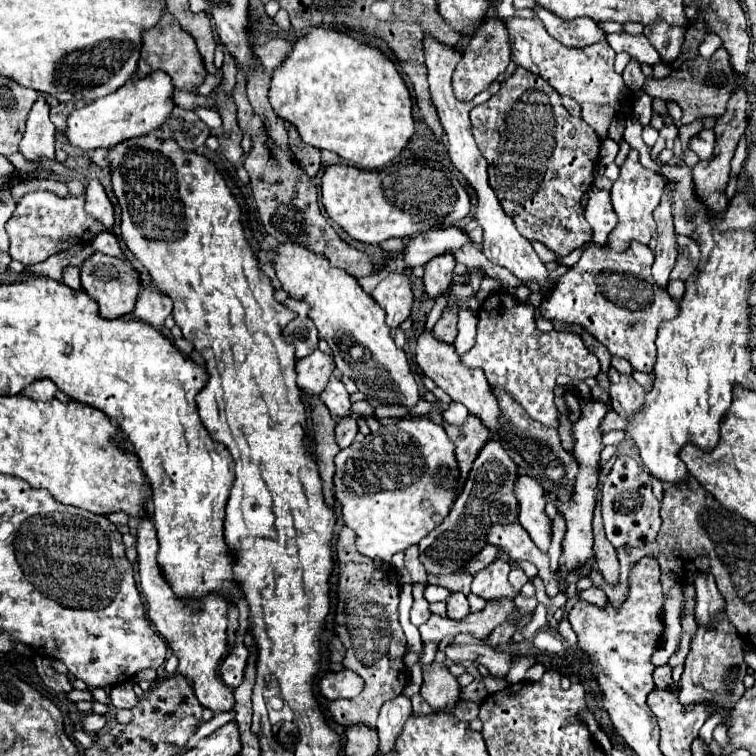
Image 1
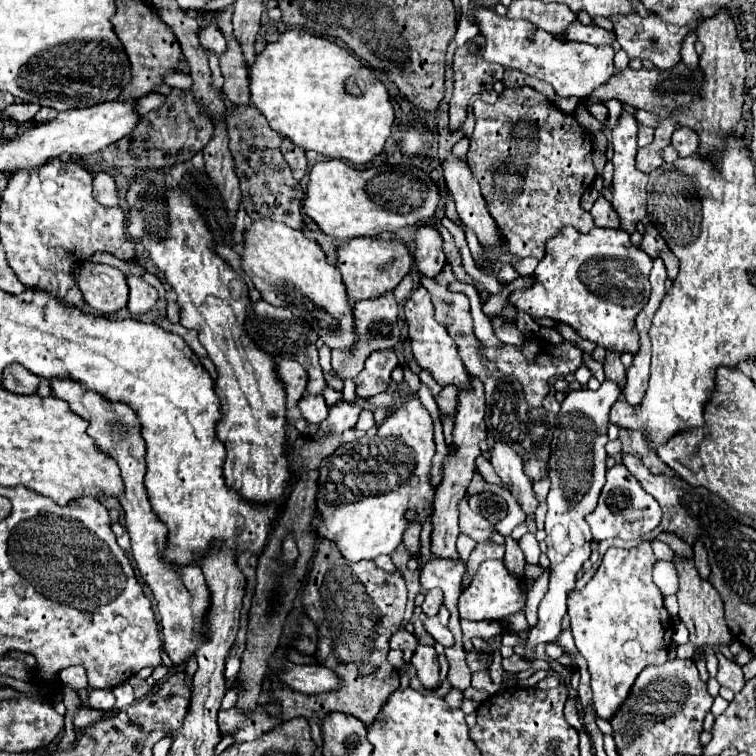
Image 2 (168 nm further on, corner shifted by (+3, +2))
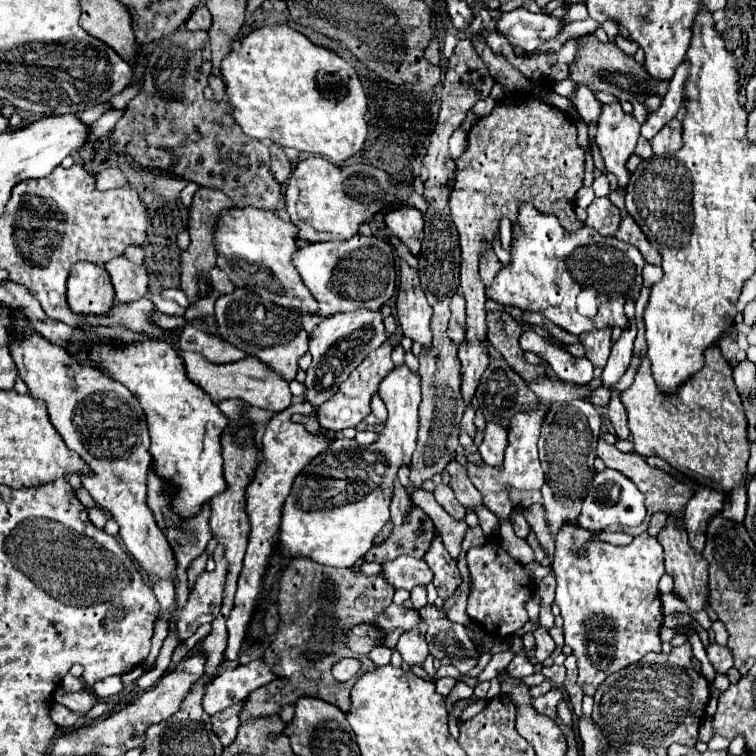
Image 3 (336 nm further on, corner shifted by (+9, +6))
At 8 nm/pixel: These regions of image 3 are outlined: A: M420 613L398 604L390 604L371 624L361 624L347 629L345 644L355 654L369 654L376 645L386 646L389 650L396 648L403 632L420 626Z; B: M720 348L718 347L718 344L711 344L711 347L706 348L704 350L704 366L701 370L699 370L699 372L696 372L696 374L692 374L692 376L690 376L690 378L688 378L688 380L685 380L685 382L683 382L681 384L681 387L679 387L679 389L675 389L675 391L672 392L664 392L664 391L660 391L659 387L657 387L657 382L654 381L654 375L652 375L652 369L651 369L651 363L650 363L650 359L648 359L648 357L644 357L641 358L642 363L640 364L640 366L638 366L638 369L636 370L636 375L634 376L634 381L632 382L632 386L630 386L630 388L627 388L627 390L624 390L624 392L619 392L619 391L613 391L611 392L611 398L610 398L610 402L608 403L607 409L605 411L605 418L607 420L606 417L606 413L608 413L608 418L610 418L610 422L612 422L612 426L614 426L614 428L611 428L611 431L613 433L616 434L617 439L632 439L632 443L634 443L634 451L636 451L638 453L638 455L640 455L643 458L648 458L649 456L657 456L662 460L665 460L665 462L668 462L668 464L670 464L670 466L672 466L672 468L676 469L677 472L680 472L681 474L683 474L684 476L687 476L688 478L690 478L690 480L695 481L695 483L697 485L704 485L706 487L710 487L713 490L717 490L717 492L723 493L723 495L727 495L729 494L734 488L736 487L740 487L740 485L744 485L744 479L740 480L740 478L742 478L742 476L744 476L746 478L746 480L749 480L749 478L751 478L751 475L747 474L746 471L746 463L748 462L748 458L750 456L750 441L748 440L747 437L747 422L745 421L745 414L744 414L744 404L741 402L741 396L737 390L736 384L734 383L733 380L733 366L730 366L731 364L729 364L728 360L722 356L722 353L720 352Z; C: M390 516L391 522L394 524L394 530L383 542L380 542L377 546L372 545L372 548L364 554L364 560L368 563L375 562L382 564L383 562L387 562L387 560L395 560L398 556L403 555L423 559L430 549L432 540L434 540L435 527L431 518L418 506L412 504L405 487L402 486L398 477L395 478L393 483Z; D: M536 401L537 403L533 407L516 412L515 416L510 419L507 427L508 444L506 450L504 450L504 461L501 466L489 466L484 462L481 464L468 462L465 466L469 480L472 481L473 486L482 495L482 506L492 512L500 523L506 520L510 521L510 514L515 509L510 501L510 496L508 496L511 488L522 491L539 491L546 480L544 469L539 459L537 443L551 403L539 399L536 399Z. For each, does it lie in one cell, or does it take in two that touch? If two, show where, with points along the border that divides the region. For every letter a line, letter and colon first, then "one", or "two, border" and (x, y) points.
A: two, border (369, 624), (379, 631), (382, 636), (380, 639), (381, 644)
B: two, border (620, 392), (619, 399), (626, 412), (626, 424), (630, 437)
C: two, border (412, 504), (402, 523), (394, 527)
D: one

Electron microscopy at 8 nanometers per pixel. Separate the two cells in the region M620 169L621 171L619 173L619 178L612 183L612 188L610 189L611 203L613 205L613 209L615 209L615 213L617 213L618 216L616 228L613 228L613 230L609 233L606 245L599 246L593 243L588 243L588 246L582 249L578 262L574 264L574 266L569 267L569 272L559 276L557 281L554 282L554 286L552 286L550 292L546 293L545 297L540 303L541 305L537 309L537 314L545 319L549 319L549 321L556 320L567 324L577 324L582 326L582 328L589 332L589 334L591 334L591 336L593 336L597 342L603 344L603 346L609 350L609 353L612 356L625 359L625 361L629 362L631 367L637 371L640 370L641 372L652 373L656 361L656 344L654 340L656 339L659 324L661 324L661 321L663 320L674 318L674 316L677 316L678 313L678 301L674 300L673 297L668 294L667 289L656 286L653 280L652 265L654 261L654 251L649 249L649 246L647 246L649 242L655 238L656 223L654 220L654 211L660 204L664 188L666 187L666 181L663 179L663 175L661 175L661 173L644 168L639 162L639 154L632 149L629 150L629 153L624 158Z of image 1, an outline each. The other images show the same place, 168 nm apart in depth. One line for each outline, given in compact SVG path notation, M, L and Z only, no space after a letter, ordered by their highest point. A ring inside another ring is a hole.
M630 149L620 167L619 178L612 183L610 189L611 203L618 216L616 228L609 233L606 245L616 251L622 251L629 242L637 241L648 245L655 238L656 223L654 211L659 206L666 187L666 181L661 173L644 168L639 162L639 154Z
M637 241L629 242L629 246L626 246L626 249L622 251L616 251L612 248L607 247L607 245L596 245L593 243L588 243L588 246L580 252L579 260L574 266L569 267L569 272L559 276L557 281L554 282L554 286L552 286L549 293L546 293L545 297L543 298L541 305L537 309L537 314L542 316L543 318L549 319L549 321L559 321L564 322L567 324L577 324L582 326L597 342L603 344L609 353L612 356L616 356L617 358L625 359L626 362L631 364L631 367L635 370L640 370L641 372L648 372L652 373L653 367L656 361L656 344L654 340L656 339L657 330L661 321L668 320L677 316L678 313L678 301L674 300L668 294L667 289L659 288L656 286L653 277L652 277L652 265L654 261L654 251L649 249L649 246L645 244L640 244Z

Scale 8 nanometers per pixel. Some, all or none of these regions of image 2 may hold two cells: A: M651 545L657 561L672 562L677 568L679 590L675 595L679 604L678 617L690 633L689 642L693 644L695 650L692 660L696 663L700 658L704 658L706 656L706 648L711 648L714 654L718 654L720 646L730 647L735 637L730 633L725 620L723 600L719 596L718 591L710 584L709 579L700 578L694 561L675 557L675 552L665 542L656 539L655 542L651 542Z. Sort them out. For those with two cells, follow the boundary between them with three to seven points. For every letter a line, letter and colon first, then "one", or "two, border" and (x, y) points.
A: one

